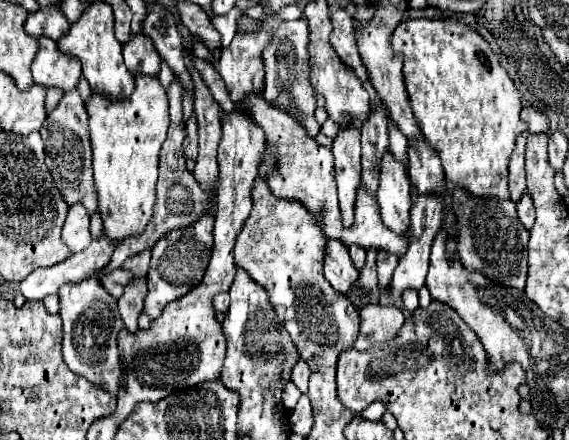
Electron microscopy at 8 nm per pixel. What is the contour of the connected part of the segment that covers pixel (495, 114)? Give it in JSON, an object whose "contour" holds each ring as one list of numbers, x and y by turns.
{"contour":[[404,19,392,33,390,45,394,53,404,55,404,81,410,97,410,107,426,141,438,151,446,181,454,187,460,185,478,197,508,197,506,161,514,149,516,137,526,131,520,119,522,103,514,81,500,65,500,57,490,49,488,41,470,25,444,25,436,19]]}

